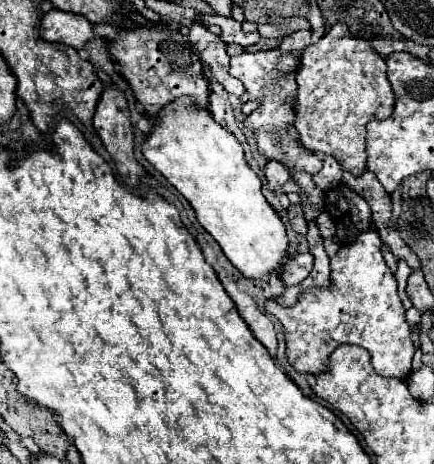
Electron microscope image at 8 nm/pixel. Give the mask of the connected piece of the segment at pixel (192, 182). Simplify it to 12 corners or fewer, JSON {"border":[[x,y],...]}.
{"border":[[190,97],[144,157],[246,279],[288,259],[238,139]]}

